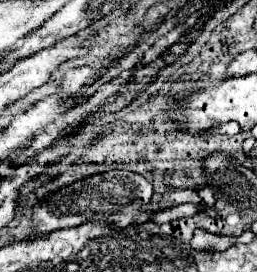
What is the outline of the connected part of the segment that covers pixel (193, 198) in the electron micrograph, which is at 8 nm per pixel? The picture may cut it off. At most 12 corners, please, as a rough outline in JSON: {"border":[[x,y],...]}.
{"border":[[194,190],[164,192],[162,198],[178,198],[182,202],[198,204],[200,198]]}

